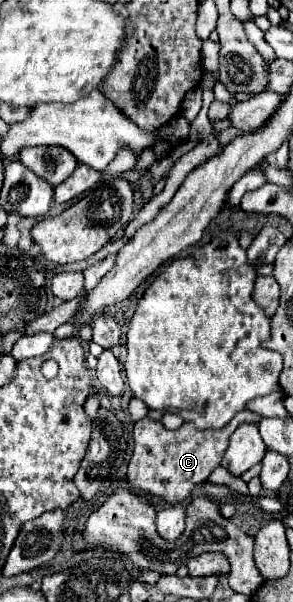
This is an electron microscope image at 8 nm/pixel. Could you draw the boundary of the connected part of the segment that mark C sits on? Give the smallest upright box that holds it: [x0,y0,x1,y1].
[127,410,263,504]

